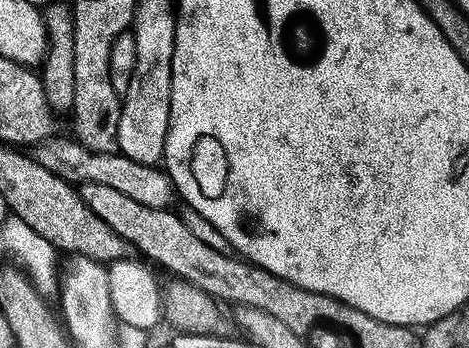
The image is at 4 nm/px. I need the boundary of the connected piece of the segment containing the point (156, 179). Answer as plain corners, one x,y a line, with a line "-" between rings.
56,136
48,139
38,146
37,159
41,167
49,167
53,175
65,179
73,186
88,185
89,183
102,183
105,187
113,187
121,191
121,195
129,195
136,203
145,203
145,207
154,209
172,208
171,200
176,200
175,185
162,168
137,163
122,153
94,153
89,151
81,142

